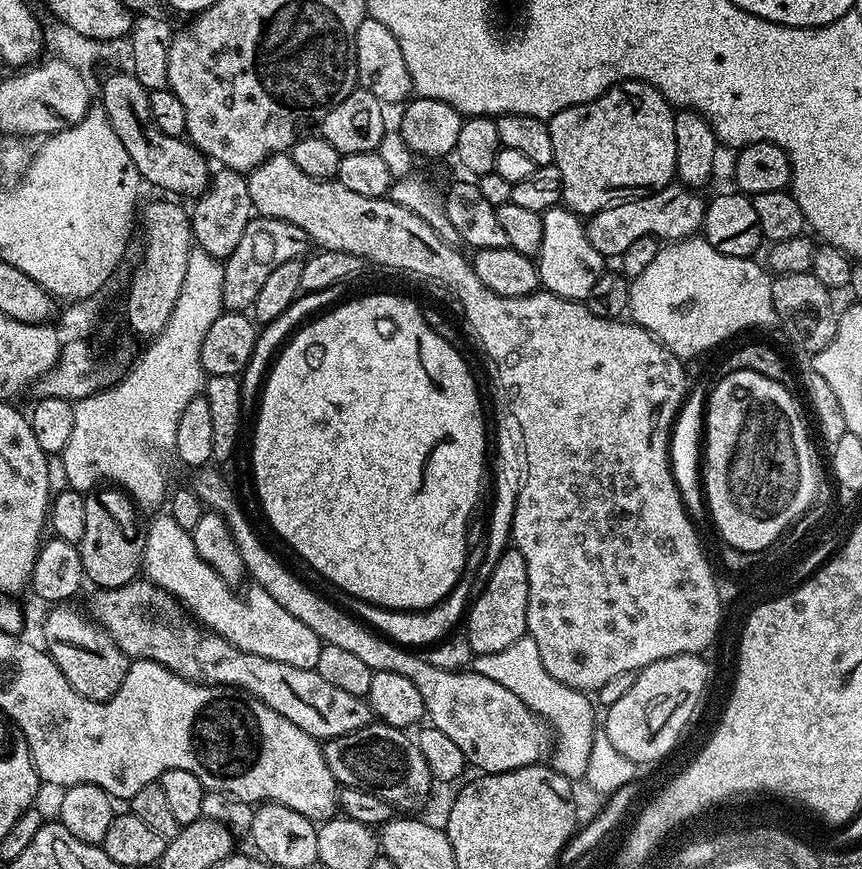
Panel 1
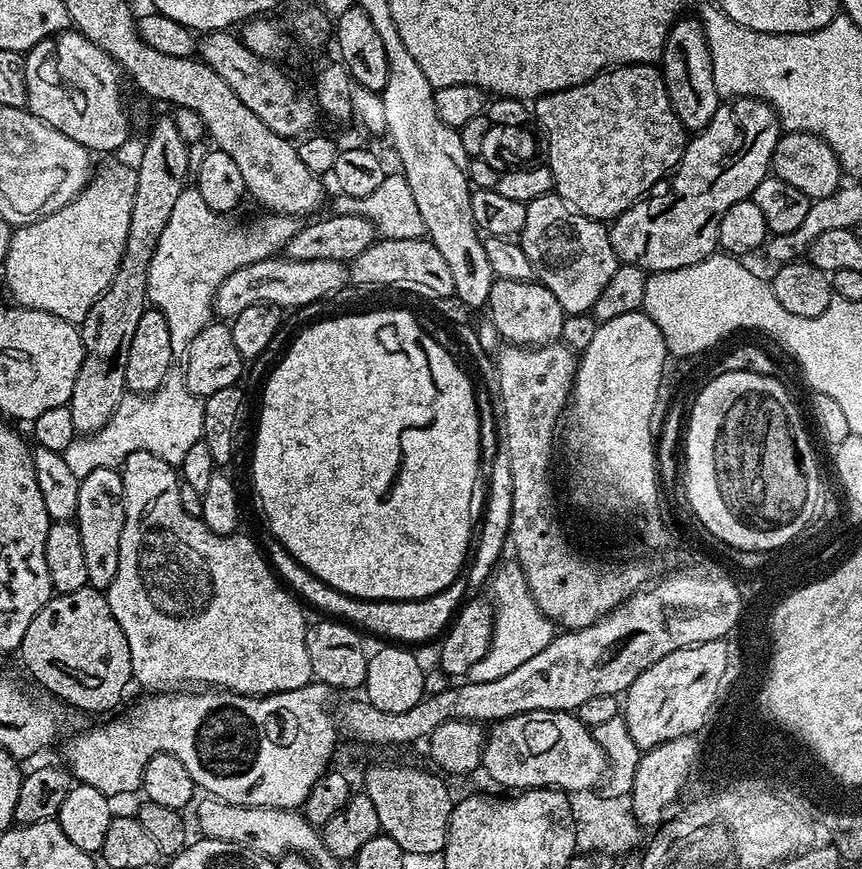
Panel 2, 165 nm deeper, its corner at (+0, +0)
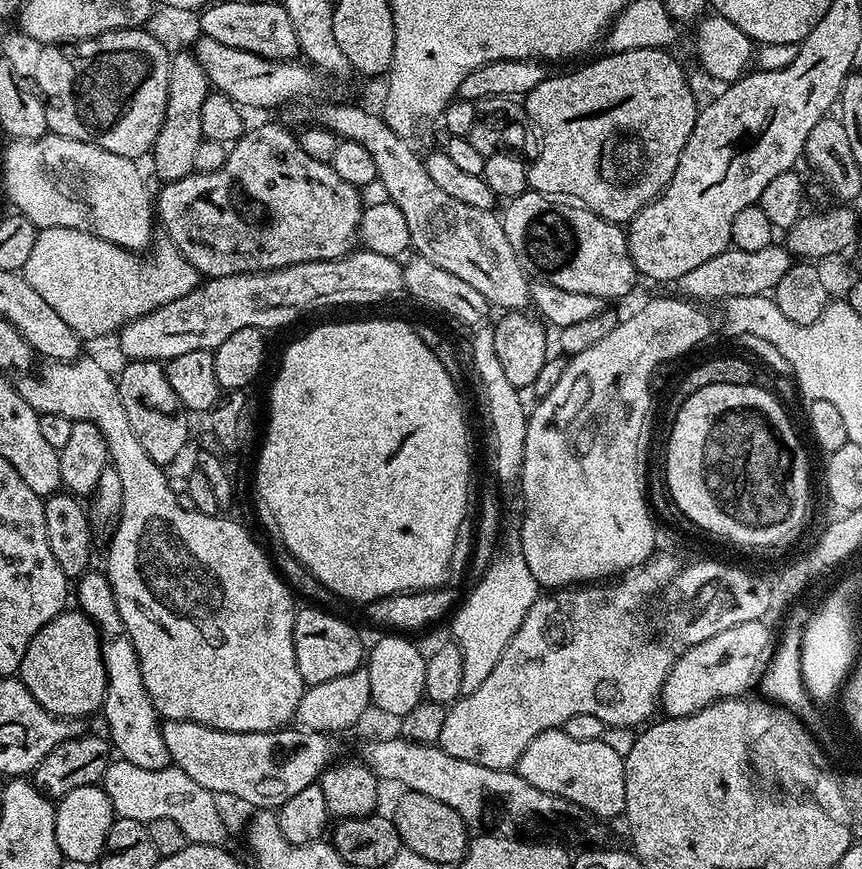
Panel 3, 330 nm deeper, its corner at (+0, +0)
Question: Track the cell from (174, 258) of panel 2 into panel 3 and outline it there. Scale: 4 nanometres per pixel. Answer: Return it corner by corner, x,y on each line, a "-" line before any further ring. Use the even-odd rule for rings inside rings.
42,228
37,231
34,250
22,274
34,290
62,319
79,334
83,341
94,340
102,336
117,333
131,321
145,316
146,313
168,305
178,298
185,297
200,284
200,275
193,264
173,246
172,242
162,238
153,245
148,260
140,260
140,256
126,248
106,242
89,232
70,230
69,228

